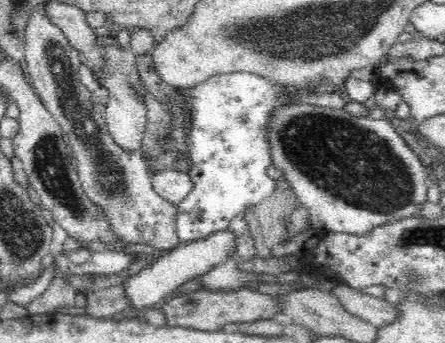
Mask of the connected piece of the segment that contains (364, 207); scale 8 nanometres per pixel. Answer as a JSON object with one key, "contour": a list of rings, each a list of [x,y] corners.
{"contour":[[[313,104],[277,107],[270,114],[266,139],[271,145],[272,165],[279,168],[293,188],[299,204],[308,209],[313,228],[366,235],[376,226],[409,217],[423,217],[419,206],[427,202],[429,170],[395,131],[388,119],[354,116],[345,109]]]}

